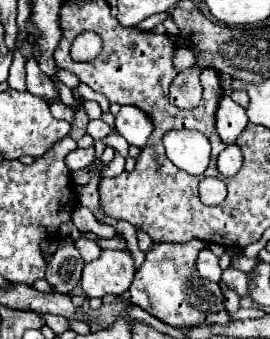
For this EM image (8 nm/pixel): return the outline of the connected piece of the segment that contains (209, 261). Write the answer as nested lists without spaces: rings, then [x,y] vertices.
[[[203,249],[199,253],[199,259],[197,259],[197,269],[203,277],[219,283],[221,279],[221,267],[219,267],[219,259],[209,251],[209,249]]]

